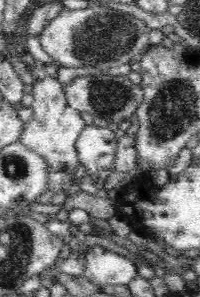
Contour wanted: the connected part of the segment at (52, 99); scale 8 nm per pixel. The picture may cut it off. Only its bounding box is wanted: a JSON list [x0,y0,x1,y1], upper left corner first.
[19,76,86,196]

